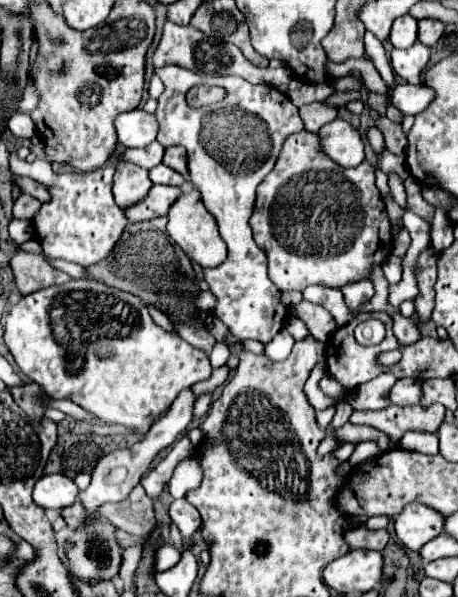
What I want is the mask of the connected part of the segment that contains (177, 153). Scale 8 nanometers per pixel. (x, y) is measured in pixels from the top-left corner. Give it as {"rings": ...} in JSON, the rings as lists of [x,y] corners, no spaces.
{"rings":[[[166,147],[164,151],[164,165],[176,169],[178,173],[182,173],[184,177],[188,177],[188,167],[186,167],[186,149],[184,147]]]}

